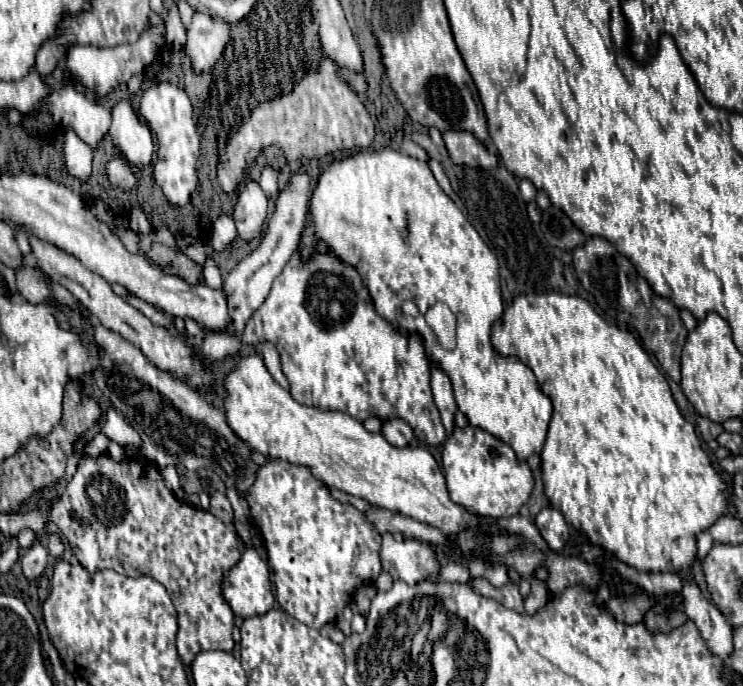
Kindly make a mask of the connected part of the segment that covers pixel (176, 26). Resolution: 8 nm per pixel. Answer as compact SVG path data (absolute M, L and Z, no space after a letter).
M173 4L167 12L167 42L175 48L181 50L185 46L185 28L181 24L181 16L179 16L179 8Z

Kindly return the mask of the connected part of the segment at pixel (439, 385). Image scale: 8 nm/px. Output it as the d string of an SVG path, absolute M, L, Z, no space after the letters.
M431 364L431 388L433 388L435 404L437 404L439 412L441 412L441 420L443 420L443 424L447 428L447 434L451 434L457 404L455 404L455 398L453 398L451 380L437 364Z

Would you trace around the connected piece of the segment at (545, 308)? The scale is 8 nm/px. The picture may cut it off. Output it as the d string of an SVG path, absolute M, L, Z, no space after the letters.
M543 292L543 294L519 294L513 298L513 302L505 308L503 318L499 318L493 324L491 332L491 344L499 356L515 356L525 366L529 366L539 382L539 388L543 394L549 396L553 404L553 416L549 422L549 434L541 452L541 470L543 470L543 484L545 494L551 500L553 508L557 508L569 526L573 526L579 532L585 532L587 540L593 546L601 546L603 550L609 550L617 560L641 570L641 572L687 572L689 566L695 560L697 548L695 548L695 534L701 530L711 528L725 512L727 496L725 496L725 482L719 478L717 470L711 468L711 462L707 454L699 446L699 438L695 434L695 426L687 422L669 390L669 384L665 376L655 368L655 364L649 360L647 352L637 344L637 340L617 326L605 322L595 308L581 296L569 296L563 292Z

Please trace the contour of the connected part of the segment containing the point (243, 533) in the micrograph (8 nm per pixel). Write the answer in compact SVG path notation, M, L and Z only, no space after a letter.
M233 521L236 532L239 538L245 543L246 549L239 560L239 564L229 570L225 574L225 584L223 584L223 596L227 600L227 604L231 606L231 610L241 616L241 618L253 618L253 616L263 616L267 614L273 604L275 604L275 596L273 596L273 590L271 590L271 580L269 580L269 570L267 570L267 564L259 558L259 554L253 550L251 543L250 525L248 523Z

